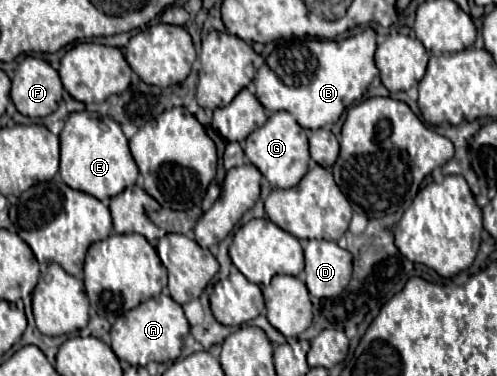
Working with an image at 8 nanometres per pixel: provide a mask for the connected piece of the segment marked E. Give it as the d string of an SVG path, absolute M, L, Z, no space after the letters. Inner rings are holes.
M87 111L71 113L65 119L61 139L59 174L61 179L77 191L89 193L99 201L107 201L127 187L133 187L139 175L137 163L129 151L129 141L117 121L111 117L91 117Z

